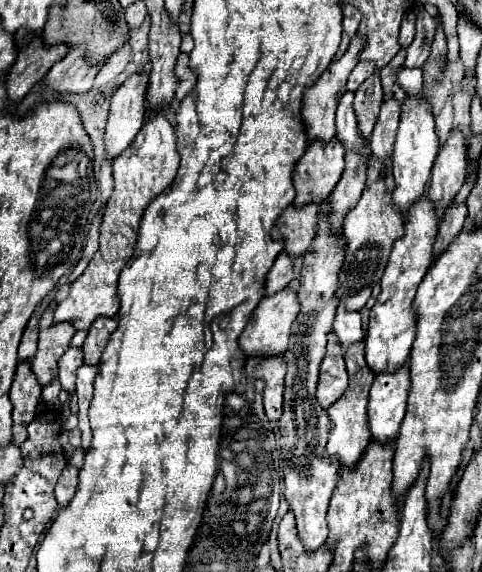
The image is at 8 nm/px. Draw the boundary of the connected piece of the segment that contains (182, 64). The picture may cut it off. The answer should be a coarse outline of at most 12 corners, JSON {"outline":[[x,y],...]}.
{"outline":[[179,54],[175,74],[181,80],[175,98],[181,102],[195,88],[189,54]]}

